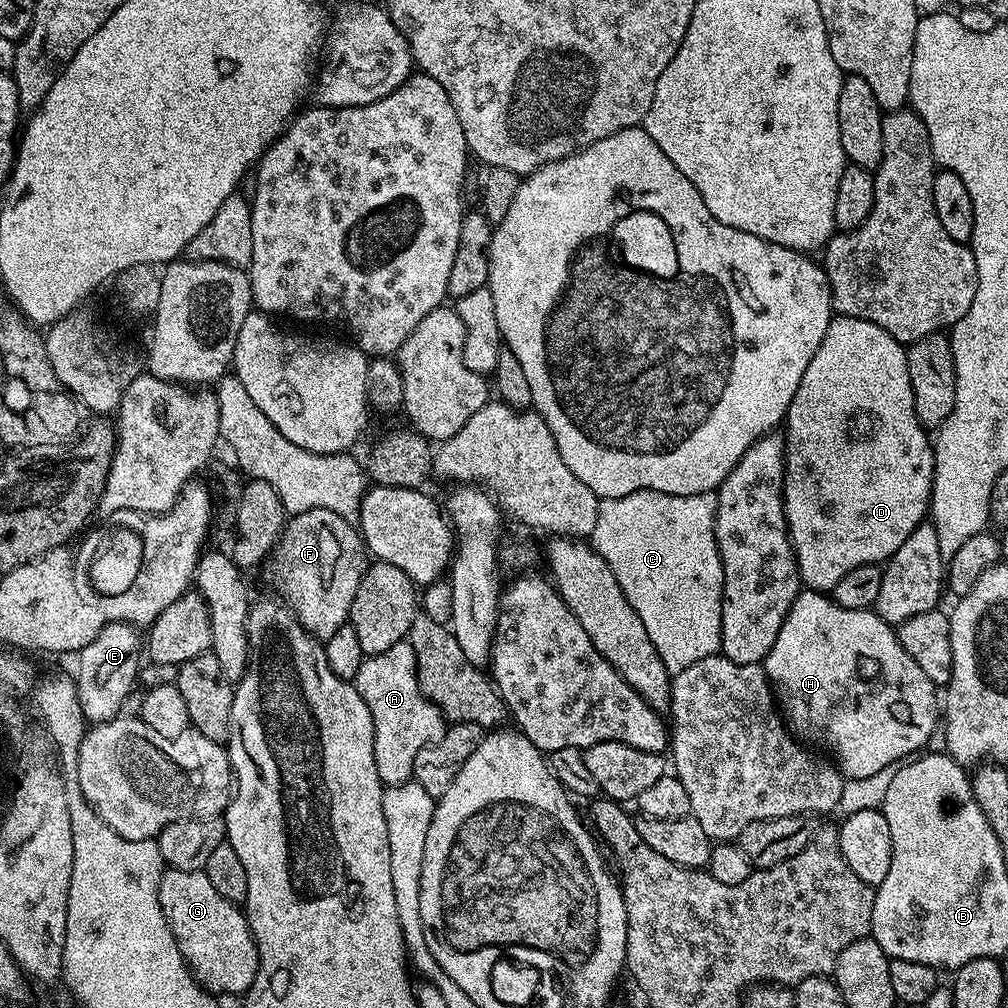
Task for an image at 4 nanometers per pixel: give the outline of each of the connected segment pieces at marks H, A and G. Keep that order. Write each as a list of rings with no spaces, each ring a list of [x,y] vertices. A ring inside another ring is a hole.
[[[804,590],[796,597],[796,601],[790,606],[790,614],[786,614],[786,622],[782,622],[782,630],[778,630],[778,638],[774,641],[774,646],[770,646],[770,654],[765,658],[762,667],[768,675],[768,682],[778,701],[779,711],[792,735],[809,745],[817,744],[817,746],[812,745],[817,749],[825,748],[825,750],[820,750],[831,757],[845,781],[870,778],[883,767],[890,766],[892,762],[898,762],[900,758],[905,758],[906,754],[920,752],[925,747],[927,739],[930,738],[931,732],[938,726],[937,685],[932,684],[930,678],[926,678],[922,666],[918,666],[918,662],[914,662],[914,658],[910,658],[910,654],[906,654],[906,650],[902,650],[902,642],[897,629],[877,616],[875,611],[867,608],[846,610],[842,606],[838,606],[823,592]]]
[[[407,639],[390,646],[390,650],[382,650],[382,654],[365,656],[362,666],[358,666],[354,683],[358,694],[362,694],[362,702],[366,702],[366,707],[370,709],[370,718],[374,718],[374,766],[378,766],[378,778],[386,786],[406,783],[412,779],[412,767],[418,750],[440,741],[446,727],[443,714],[424,697],[418,686],[414,650]]]
[[[168,868],[160,878],[160,905],[166,922],[178,942],[178,950],[184,955],[184,961],[188,963],[188,968],[192,971],[197,984],[213,994],[225,992],[228,996],[239,997],[247,992],[254,982],[254,974],[258,974],[260,959],[256,949],[256,940],[252,937],[247,915],[237,905],[222,898],[218,890],[214,890],[207,874],[203,870],[191,872]]]

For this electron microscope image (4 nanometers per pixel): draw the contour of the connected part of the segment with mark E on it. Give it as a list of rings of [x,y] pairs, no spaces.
[[[107,624],[94,642],[87,644],[78,654],[80,669],[74,672],[78,698],[84,718],[88,722],[115,720],[121,715],[126,698],[134,691],[132,684],[140,672],[142,636],[130,624]]]

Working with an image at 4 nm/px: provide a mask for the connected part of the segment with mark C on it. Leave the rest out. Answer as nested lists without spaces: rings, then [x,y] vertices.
[[[635,492],[629,496],[623,496],[617,500],[600,500],[598,510],[598,522],[594,522],[594,530],[590,537],[590,543],[595,548],[600,559],[606,562],[610,570],[614,570],[616,584],[622,586],[624,599],[630,602],[630,606],[638,614],[640,624],[646,626],[648,640],[654,644],[654,650],[658,650],[658,658],[662,658],[664,671],[673,674],[686,670],[686,666],[694,666],[694,662],[702,662],[702,658],[710,658],[720,652],[720,619],[722,618],[722,590],[724,589],[724,575],[722,574],[722,562],[716,545],[714,534],[714,522],[716,521],[716,493],[703,492],[702,494],[686,494],[675,496],[674,494],[662,494],[661,492]]]

